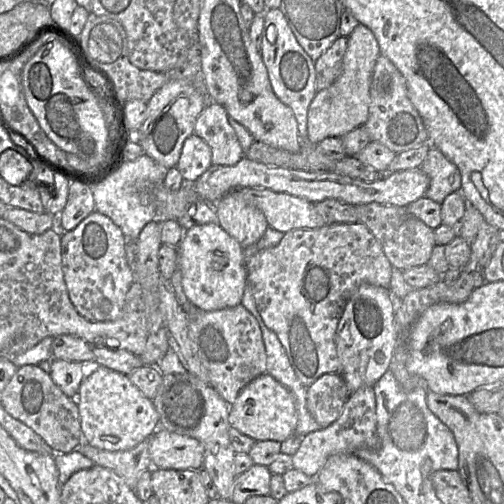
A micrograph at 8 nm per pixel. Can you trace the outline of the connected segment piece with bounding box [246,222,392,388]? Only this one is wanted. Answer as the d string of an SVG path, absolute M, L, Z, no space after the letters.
M360 222L331 223L315 229L295 229L284 234L278 245L260 250L246 259L247 284L265 325L281 342L301 384L308 388L321 376L339 373L335 333L345 305L362 284L390 289L392 266L381 244Z

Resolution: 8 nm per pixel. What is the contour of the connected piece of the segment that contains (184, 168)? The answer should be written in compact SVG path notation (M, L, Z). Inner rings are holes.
M192 134L182 147L177 169L187 183L194 183L212 166L212 152L208 144Z

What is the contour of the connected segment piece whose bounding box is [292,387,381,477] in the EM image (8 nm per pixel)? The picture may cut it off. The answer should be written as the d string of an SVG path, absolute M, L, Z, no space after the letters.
M362 387L350 394L339 418L326 428L302 437L297 452L292 456L293 468L316 477L328 458L335 454L354 454L360 449L378 450L381 441L377 433L376 399L373 387Z

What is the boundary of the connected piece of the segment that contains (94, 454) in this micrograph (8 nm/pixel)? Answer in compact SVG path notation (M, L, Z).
M148 439L127 451L101 450L86 442L76 450L91 459L95 465L114 471L134 491L140 475L152 469Z

